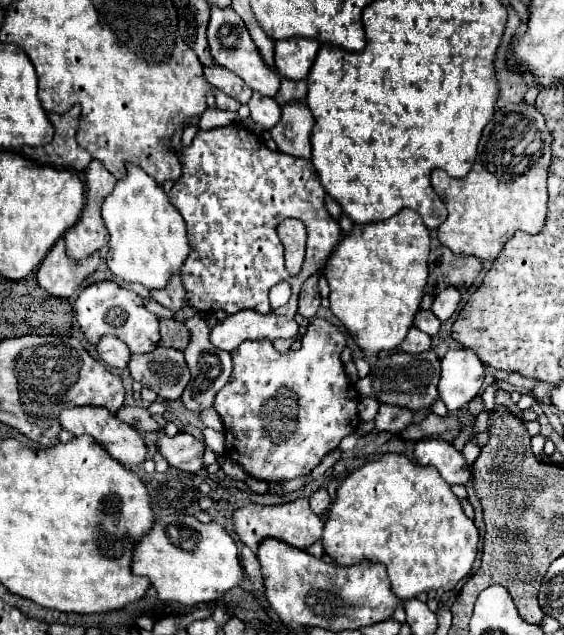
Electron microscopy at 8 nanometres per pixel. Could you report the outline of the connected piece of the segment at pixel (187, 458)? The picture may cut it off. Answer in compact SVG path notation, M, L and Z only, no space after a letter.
M177 433L175 437L161 435L155 441L155 447L167 459L167 463L175 469L195 473L203 467L205 445L189 433Z

